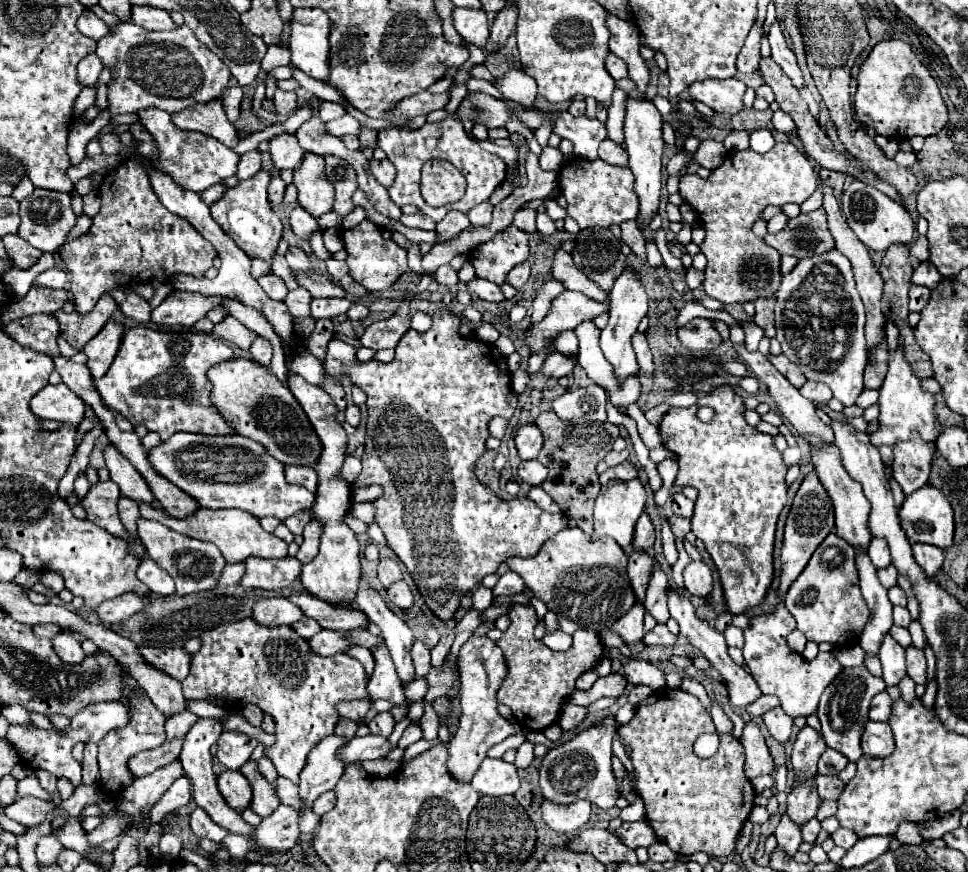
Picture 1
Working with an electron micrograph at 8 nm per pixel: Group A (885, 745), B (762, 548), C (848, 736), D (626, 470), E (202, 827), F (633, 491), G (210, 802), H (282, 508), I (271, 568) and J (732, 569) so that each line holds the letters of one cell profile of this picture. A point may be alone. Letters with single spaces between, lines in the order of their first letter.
A
B J
C
D
E
F
G
H
I

